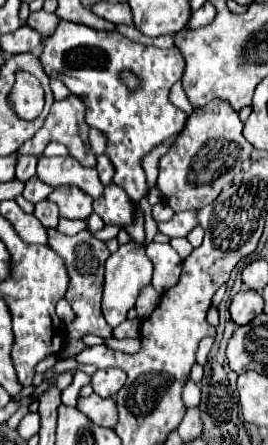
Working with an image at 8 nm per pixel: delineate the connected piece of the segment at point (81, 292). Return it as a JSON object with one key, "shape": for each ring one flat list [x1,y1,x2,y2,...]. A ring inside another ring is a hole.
{"shape":[[47,229,47,237,49,237,49,245,65,259,67,265,67,273,69,273,69,289,65,299,71,303,73,311,75,311,75,319,73,323,67,325,69,337,73,339,81,339,87,333,93,333,97,337,111,337,111,327,105,323,103,311,101,311,101,295,103,295,103,283,105,283,105,261,111,255,109,249,105,247,103,241,95,239,87,229,69,237,63,235,57,229]]}

